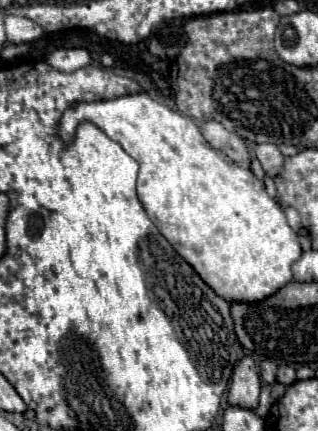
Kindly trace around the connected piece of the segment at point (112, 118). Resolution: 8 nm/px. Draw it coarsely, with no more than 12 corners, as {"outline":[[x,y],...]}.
{"outline":[[146,93],[78,103],[228,303],[292,281],[298,233],[248,169]]}

